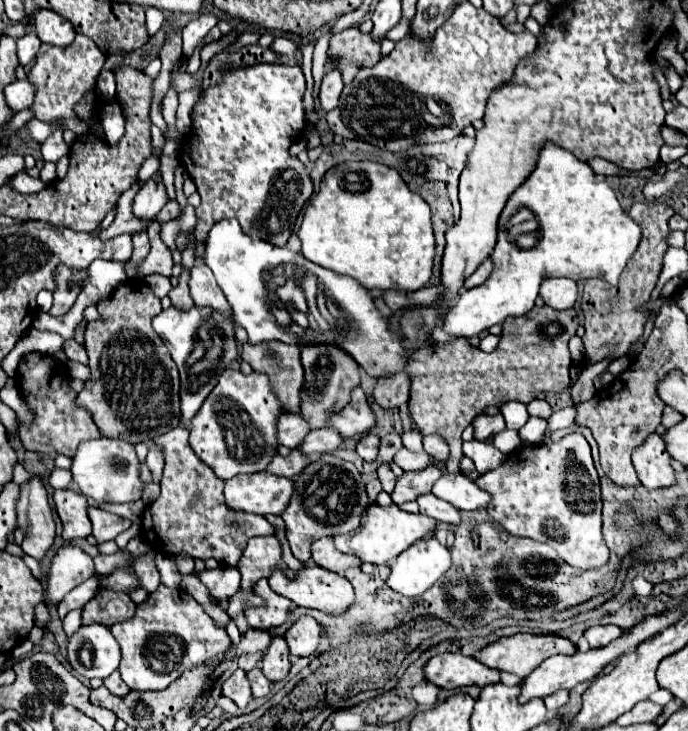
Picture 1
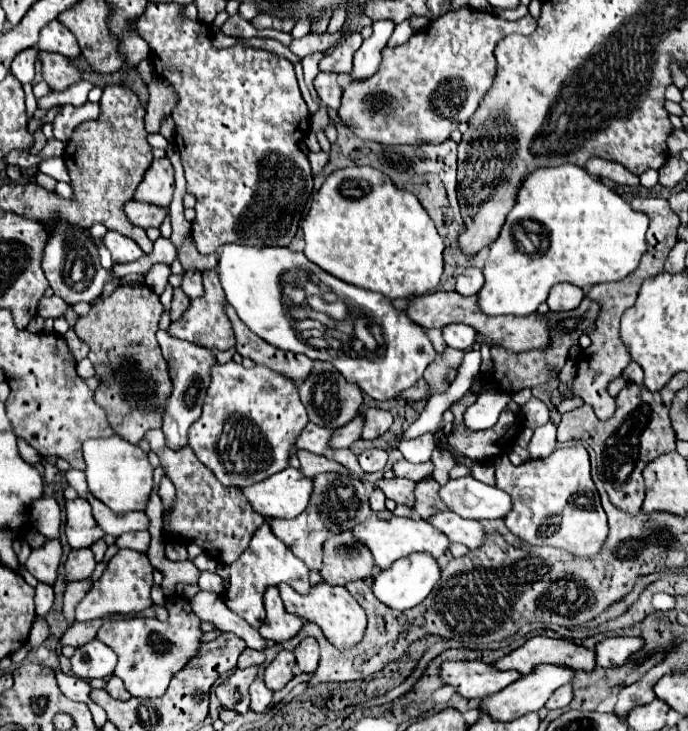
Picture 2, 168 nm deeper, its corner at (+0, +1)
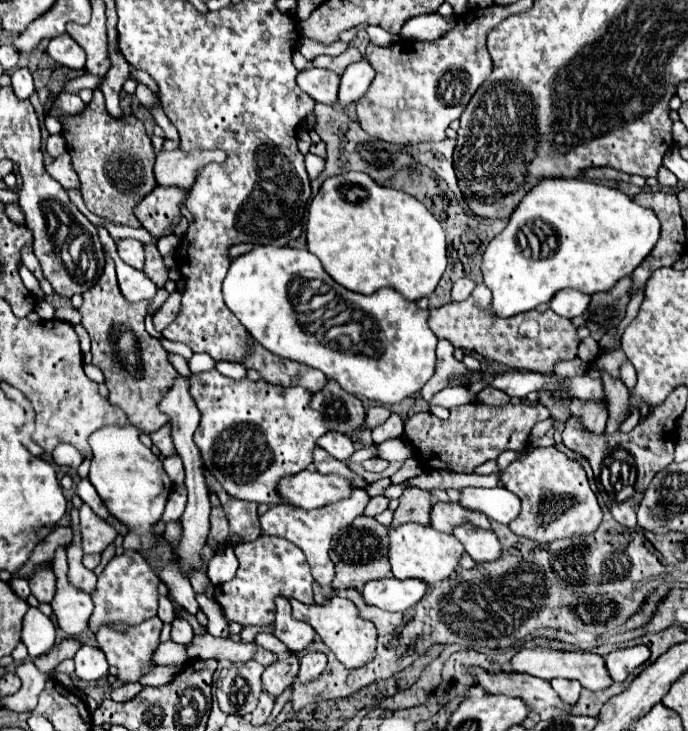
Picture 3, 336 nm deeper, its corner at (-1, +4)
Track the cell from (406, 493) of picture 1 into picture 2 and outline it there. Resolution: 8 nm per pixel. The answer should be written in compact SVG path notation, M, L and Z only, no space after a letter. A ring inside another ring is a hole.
M427 477L415 483L415 507L413 509L421 519L427 519L435 511L447 509L443 501L439 499L437 491L439 491L439 483L433 477Z

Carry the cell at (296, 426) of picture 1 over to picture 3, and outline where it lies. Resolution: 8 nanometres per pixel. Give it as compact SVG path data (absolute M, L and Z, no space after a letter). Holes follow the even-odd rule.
M328 432L318 440L318 446L324 448L326 452L330 452L336 460L346 462L352 454L354 454L354 444L348 436L338 434L338 432Z

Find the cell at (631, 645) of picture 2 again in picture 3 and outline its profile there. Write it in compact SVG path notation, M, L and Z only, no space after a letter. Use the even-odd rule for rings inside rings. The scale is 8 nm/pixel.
M632 646L632 648L620 648L606 658L606 668L614 682L624 682L638 666L642 666L646 660L650 660L650 650L646 646Z

